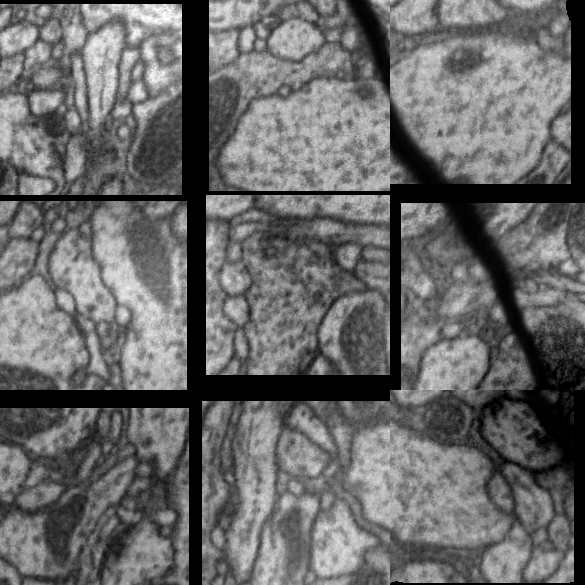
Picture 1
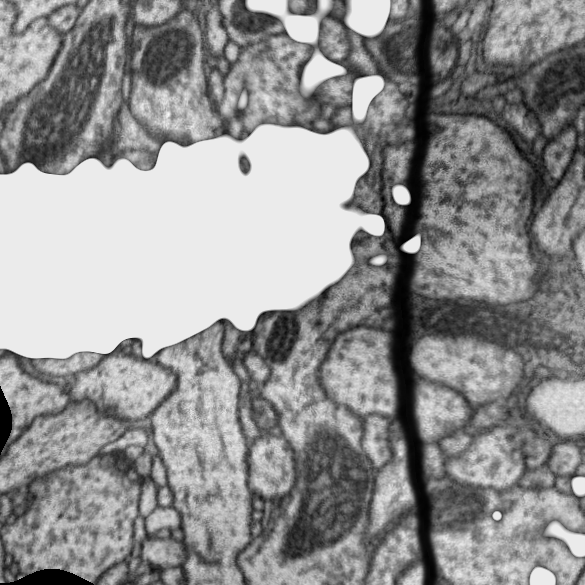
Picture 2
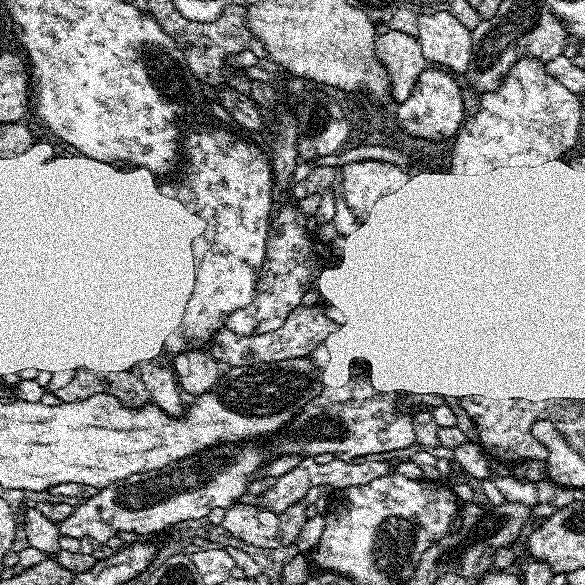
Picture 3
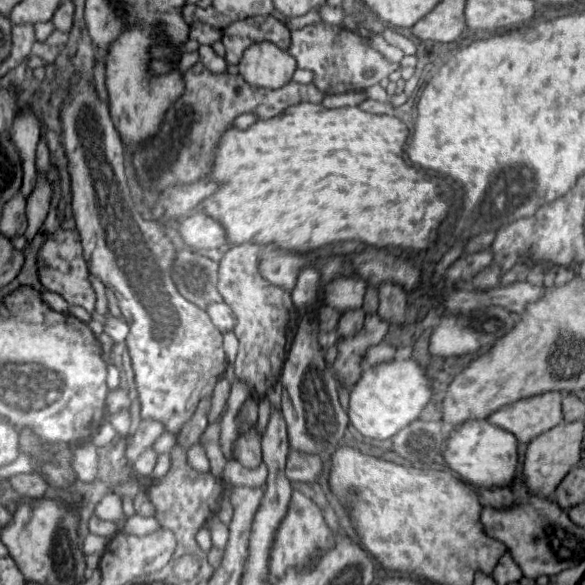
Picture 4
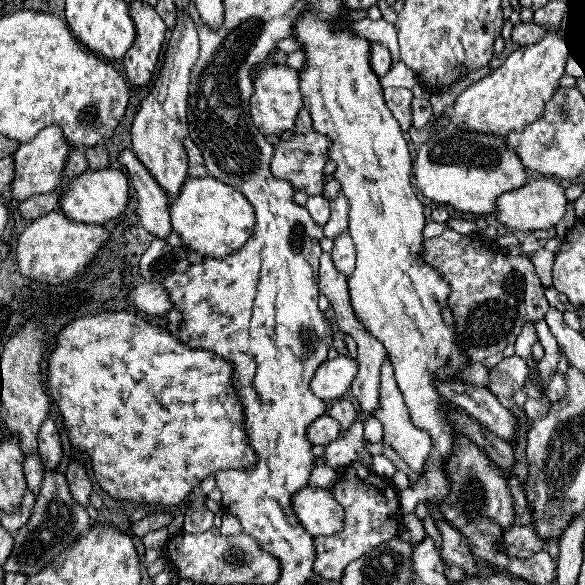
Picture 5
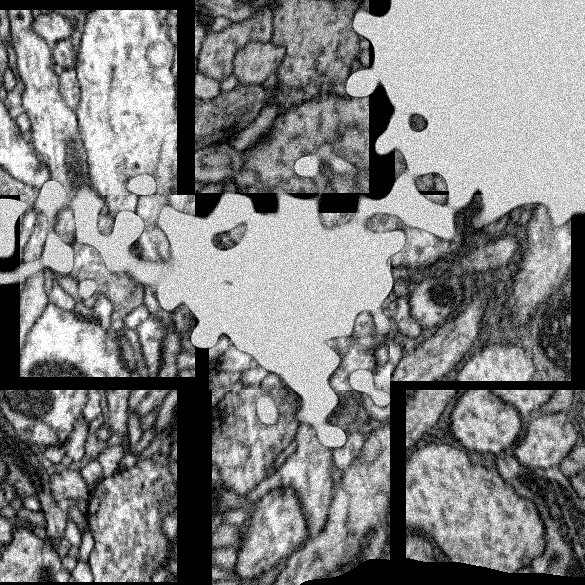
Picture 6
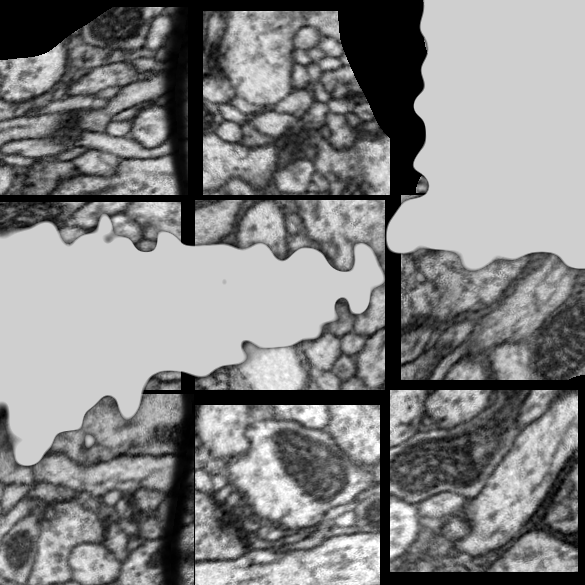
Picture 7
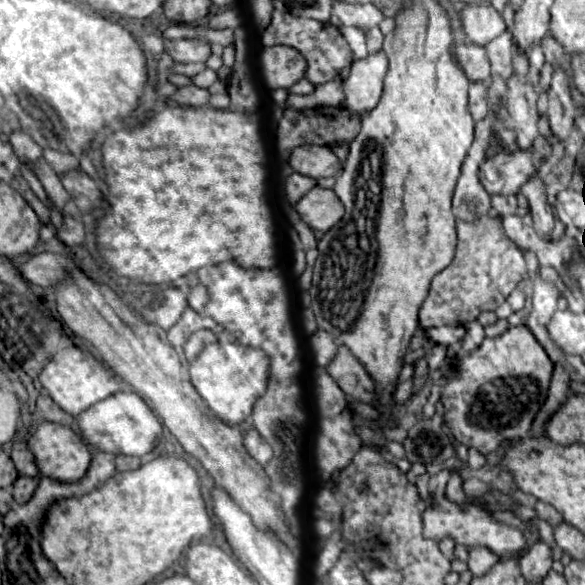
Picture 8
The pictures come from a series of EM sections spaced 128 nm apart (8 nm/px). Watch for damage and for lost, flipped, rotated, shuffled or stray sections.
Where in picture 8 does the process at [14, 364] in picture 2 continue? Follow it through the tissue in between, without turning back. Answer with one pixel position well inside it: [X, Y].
[578, 421]

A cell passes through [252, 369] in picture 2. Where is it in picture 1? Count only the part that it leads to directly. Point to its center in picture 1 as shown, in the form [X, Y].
[234, 276]

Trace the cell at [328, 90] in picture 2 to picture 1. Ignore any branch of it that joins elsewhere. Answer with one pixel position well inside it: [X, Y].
[293, 39]

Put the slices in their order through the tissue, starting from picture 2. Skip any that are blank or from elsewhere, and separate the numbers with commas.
2, 5, 7, 8, 6, 3, 4, 1

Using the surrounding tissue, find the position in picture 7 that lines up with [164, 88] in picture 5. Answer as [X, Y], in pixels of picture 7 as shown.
[519, 494]

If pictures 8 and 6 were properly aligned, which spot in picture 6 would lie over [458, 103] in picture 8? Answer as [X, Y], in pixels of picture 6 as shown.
[92, 108]

